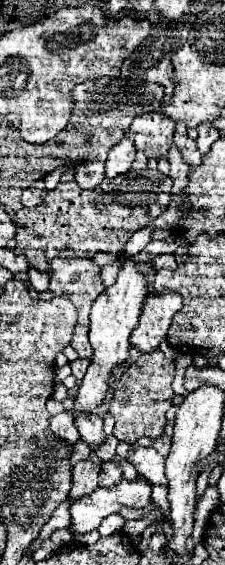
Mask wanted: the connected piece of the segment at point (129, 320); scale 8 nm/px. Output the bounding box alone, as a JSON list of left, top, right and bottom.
[72,257,148,413]

